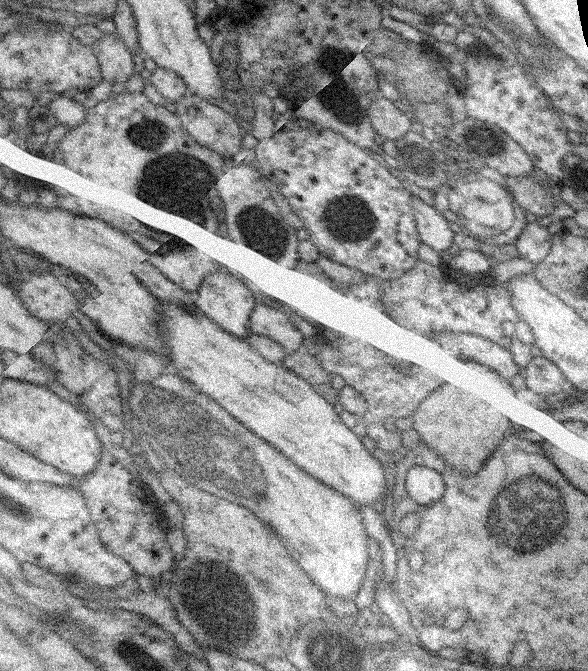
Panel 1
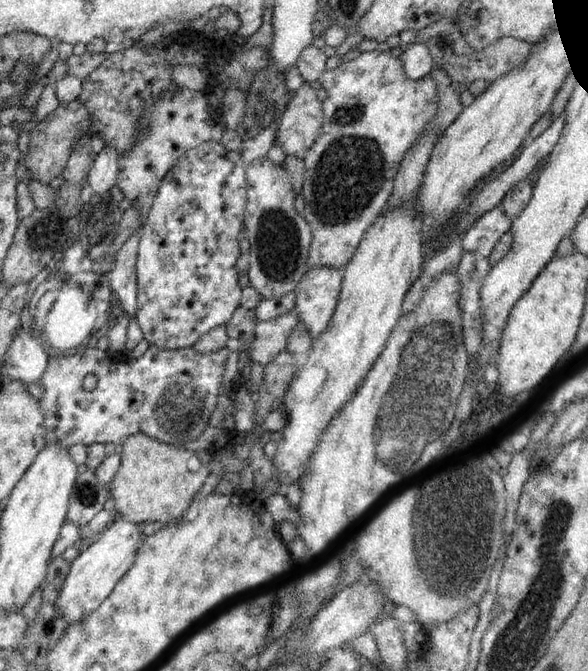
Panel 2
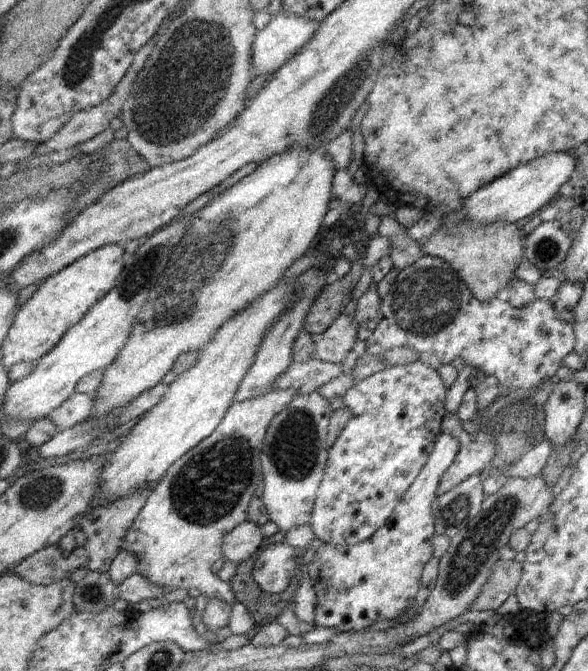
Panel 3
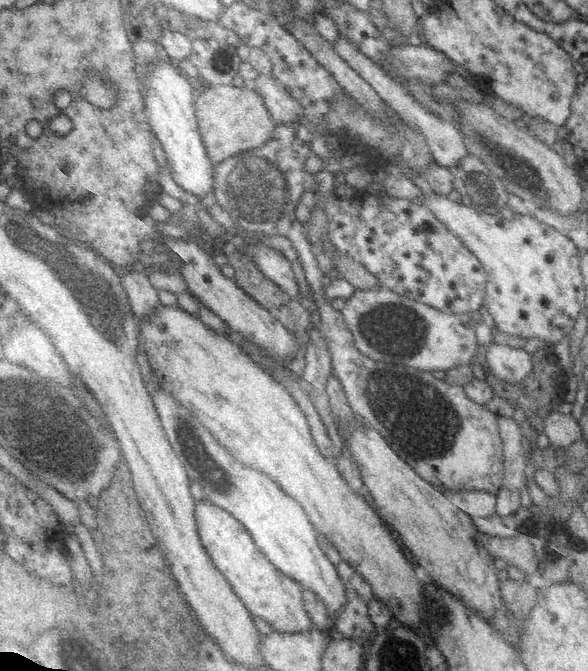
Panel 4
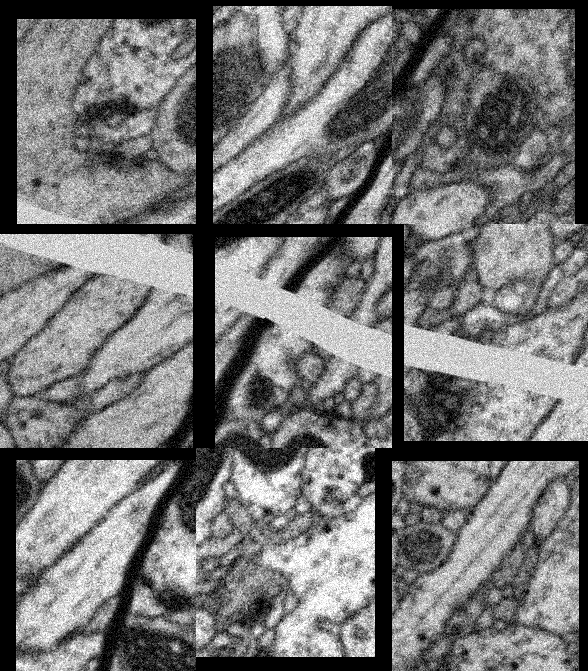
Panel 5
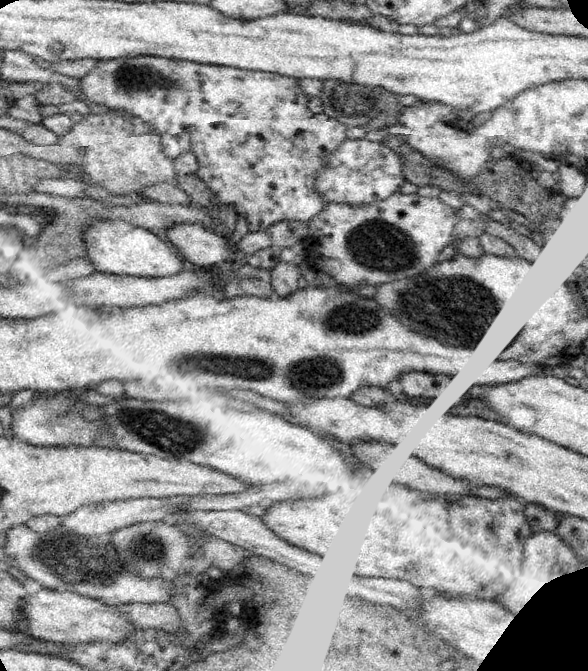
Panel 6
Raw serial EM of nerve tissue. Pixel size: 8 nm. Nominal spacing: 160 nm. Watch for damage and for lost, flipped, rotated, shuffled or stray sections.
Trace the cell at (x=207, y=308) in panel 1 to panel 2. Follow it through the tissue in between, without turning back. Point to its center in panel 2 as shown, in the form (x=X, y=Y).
(x=314, y=299)

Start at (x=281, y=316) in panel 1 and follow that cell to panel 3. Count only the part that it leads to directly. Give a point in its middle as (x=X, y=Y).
(x=336, y=347)

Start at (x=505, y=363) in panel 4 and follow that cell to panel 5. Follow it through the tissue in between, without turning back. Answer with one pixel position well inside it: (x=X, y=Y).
(x=336, y=569)

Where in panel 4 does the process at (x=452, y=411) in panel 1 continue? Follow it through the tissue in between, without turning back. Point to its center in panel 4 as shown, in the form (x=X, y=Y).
(x=233, y=117)

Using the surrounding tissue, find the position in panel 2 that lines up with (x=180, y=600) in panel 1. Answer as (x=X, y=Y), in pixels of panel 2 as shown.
(x=485, y=498)

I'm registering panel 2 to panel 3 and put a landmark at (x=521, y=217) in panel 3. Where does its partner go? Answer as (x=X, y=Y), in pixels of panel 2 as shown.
(x=113, y=520)

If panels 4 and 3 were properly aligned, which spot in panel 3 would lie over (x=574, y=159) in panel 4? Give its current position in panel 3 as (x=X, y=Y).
(x=490, y=611)

